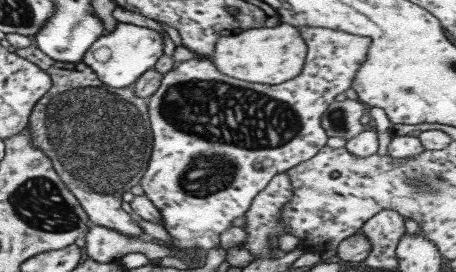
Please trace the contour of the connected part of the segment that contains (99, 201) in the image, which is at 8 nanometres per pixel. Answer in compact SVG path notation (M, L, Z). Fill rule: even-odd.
M35 43L30 47L17 48L16 53L42 68L52 78L52 87L36 102L30 114L28 127L32 143L46 153L56 173L95 225L108 227L134 238L145 236L138 221L132 219L121 205L124 193L140 183L153 151L147 100L134 93L133 85L122 88L107 86L90 67L77 71L72 66L59 64L40 51Z

